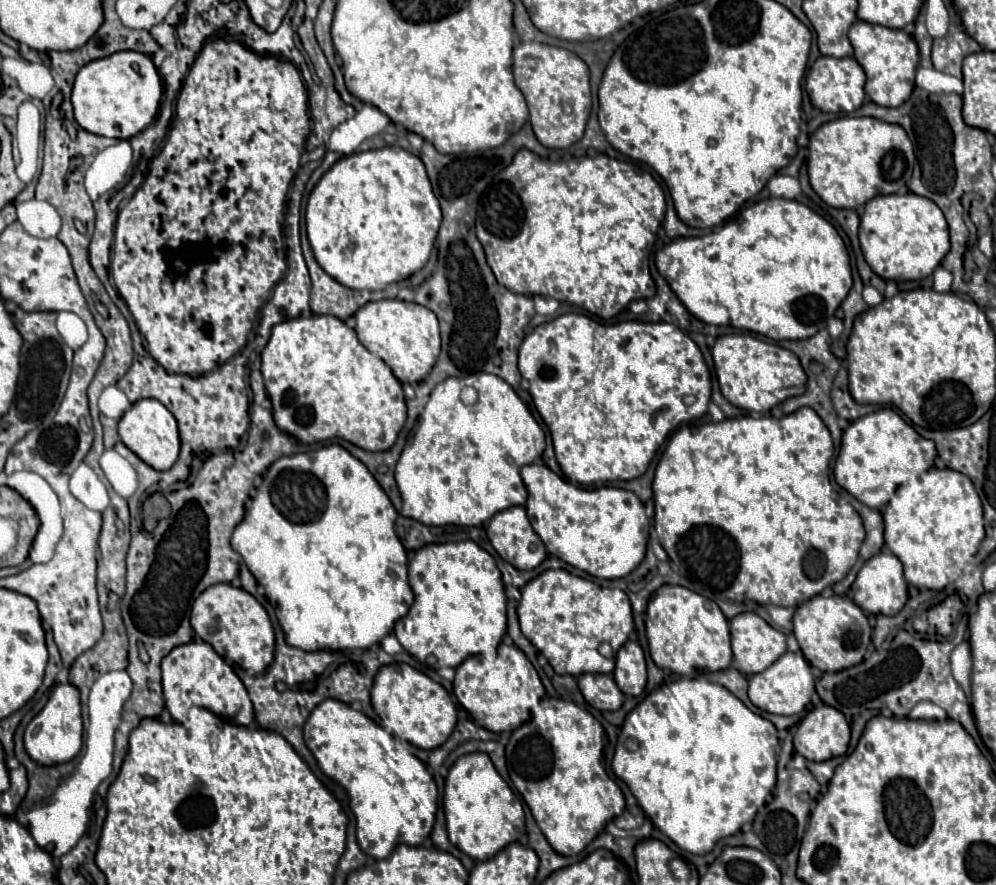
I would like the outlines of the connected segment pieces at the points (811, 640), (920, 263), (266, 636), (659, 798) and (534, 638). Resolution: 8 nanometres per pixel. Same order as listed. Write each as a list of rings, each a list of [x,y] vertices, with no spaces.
[[[813,596],[793,614],[793,632],[805,660],[823,672],[857,666],[871,642],[871,626],[863,610],[847,596]]]
[[[913,192],[875,196],[865,204],[859,242],[867,264],[883,280],[921,280],[933,274],[949,252],[949,228],[941,208]]]
[[[213,584],[203,590],[191,610],[191,626],[197,636],[209,642],[215,652],[251,674],[263,674],[265,668],[273,662],[273,626],[265,608],[245,592],[231,584]]]
[[[701,675],[682,676],[670,683],[664,683],[661,688],[653,690],[653,694],[647,694],[645,700],[641,704],[637,704],[627,716],[625,722],[621,726],[621,734],[619,734],[619,742],[615,748],[615,756],[613,756],[613,772],[617,778],[621,778],[629,790],[633,792],[633,796],[639,800],[643,812],[649,816],[649,820],[665,834],[669,836],[679,848],[693,852],[693,854],[705,854],[709,852],[715,842],[723,836],[731,836],[735,834],[745,822],[751,822],[753,816],[757,814],[757,808],[765,804],[767,796],[771,794],[773,786],[775,786],[775,768],[777,768],[777,746],[779,746],[779,738],[777,738],[777,730],[775,726],[761,718],[759,714],[751,712],[733,692],[729,692],[725,686],[715,684],[715,682],[707,682]]]
[[[545,570],[521,588],[521,602],[517,606],[521,632],[525,638],[549,660],[557,674],[581,676],[587,672],[609,674],[615,660],[599,654],[599,644],[609,642],[619,650],[633,630],[631,602],[619,588],[599,586],[567,570]]]

